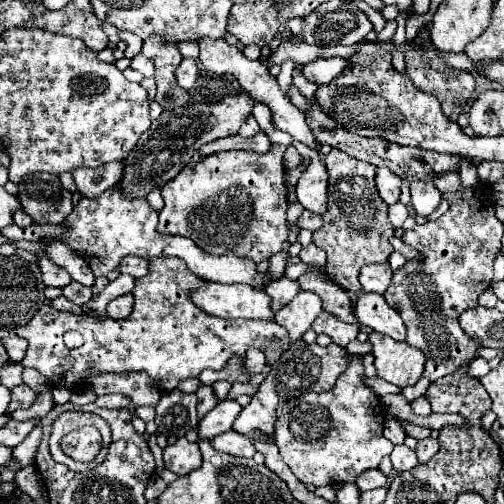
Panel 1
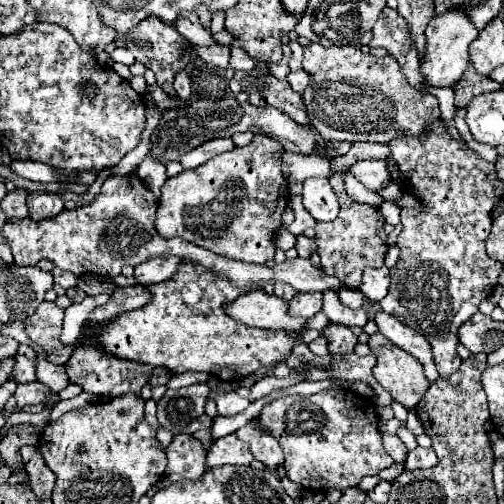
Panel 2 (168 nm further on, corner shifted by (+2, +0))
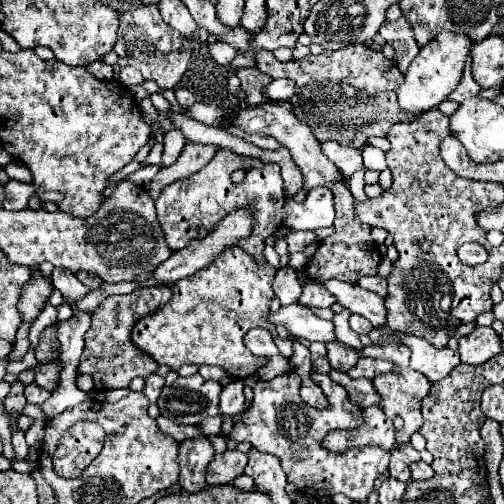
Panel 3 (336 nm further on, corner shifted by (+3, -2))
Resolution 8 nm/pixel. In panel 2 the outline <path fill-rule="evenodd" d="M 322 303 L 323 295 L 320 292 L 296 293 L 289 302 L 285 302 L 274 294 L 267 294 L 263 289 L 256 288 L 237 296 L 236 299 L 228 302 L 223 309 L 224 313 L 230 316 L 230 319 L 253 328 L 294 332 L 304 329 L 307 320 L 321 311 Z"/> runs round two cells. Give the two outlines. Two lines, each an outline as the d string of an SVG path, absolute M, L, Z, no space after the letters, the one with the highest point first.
M256 288L237 296L223 309L230 319L253 328L292 332L304 329L307 321L304 318L291 318L291 315L287 315L288 304L289 302L278 296Z
M320 292L296 293L289 301L287 315L310 320L321 311L322 303L323 295Z

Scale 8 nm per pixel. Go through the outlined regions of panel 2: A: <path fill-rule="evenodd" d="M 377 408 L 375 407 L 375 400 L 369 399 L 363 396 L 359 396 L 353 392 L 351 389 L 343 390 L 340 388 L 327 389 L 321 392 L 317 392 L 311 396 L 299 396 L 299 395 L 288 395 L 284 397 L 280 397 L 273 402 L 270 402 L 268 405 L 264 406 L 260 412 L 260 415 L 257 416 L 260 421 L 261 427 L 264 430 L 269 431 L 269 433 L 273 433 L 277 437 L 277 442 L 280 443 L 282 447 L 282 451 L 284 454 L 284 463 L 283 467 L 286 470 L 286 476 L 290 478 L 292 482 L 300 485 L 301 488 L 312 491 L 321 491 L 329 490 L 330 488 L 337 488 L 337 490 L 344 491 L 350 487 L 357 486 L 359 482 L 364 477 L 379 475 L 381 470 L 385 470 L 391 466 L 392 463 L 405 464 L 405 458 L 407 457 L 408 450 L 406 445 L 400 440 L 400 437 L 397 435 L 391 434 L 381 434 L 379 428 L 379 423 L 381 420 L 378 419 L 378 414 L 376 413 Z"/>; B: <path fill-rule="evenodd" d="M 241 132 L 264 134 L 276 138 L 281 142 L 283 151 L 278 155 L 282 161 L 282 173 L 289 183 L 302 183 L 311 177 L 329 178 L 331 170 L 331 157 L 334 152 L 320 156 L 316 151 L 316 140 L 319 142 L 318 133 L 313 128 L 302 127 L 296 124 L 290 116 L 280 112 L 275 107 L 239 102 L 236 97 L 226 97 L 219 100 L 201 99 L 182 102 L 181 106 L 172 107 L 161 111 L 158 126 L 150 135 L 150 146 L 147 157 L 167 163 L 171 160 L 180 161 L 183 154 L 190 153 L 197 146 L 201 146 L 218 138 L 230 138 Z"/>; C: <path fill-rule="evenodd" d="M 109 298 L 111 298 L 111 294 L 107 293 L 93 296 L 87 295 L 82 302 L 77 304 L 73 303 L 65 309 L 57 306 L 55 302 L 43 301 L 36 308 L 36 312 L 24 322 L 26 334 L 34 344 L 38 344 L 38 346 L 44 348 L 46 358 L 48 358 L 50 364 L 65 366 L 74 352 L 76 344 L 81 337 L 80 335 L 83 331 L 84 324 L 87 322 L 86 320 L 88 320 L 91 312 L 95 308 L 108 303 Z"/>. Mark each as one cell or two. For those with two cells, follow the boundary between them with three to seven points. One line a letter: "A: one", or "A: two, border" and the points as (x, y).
A: two, border (383, 434), (381, 436), (383, 449), (394, 462)
B: two, border (283, 151), (287, 150), (302, 154), (316, 151)
C: two, border (65, 309), (59, 340), (63, 344), (75, 345)

